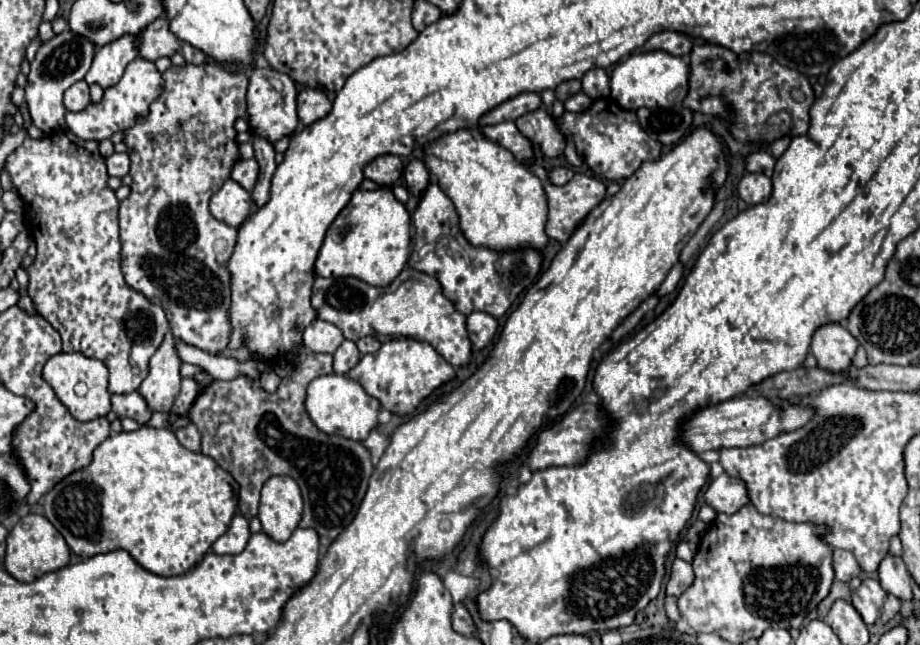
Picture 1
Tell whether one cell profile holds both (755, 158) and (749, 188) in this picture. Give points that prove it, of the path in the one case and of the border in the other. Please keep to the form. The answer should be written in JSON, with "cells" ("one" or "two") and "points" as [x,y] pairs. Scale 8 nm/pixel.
{"cells":"two","points":[[746,172],[760,172],[764,173],[764,175],[767,175],[769,178],[771,178]]}

